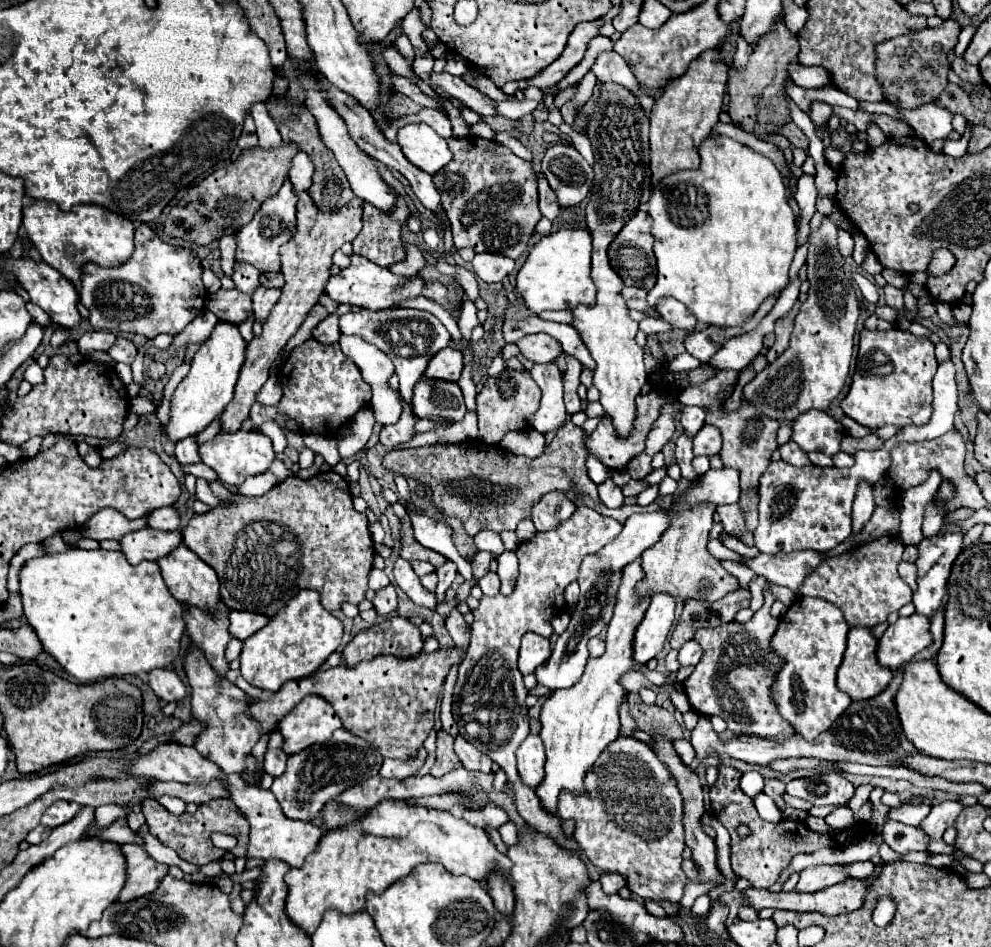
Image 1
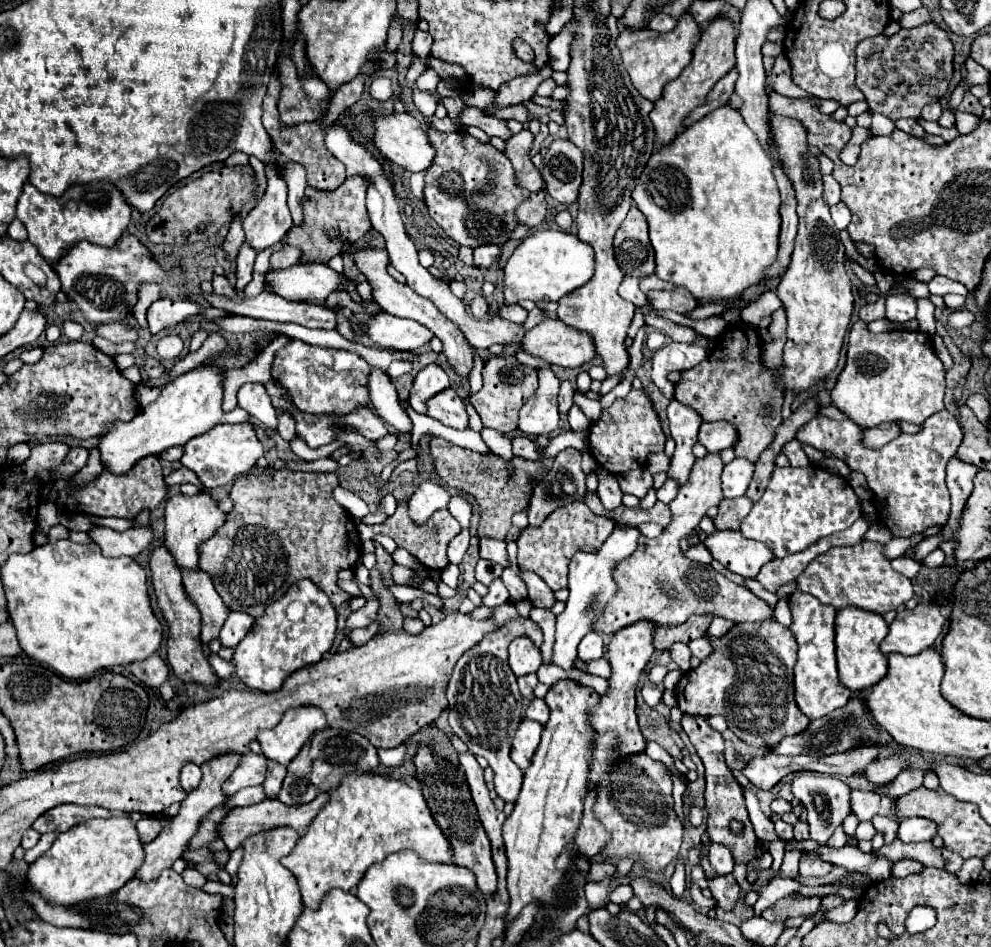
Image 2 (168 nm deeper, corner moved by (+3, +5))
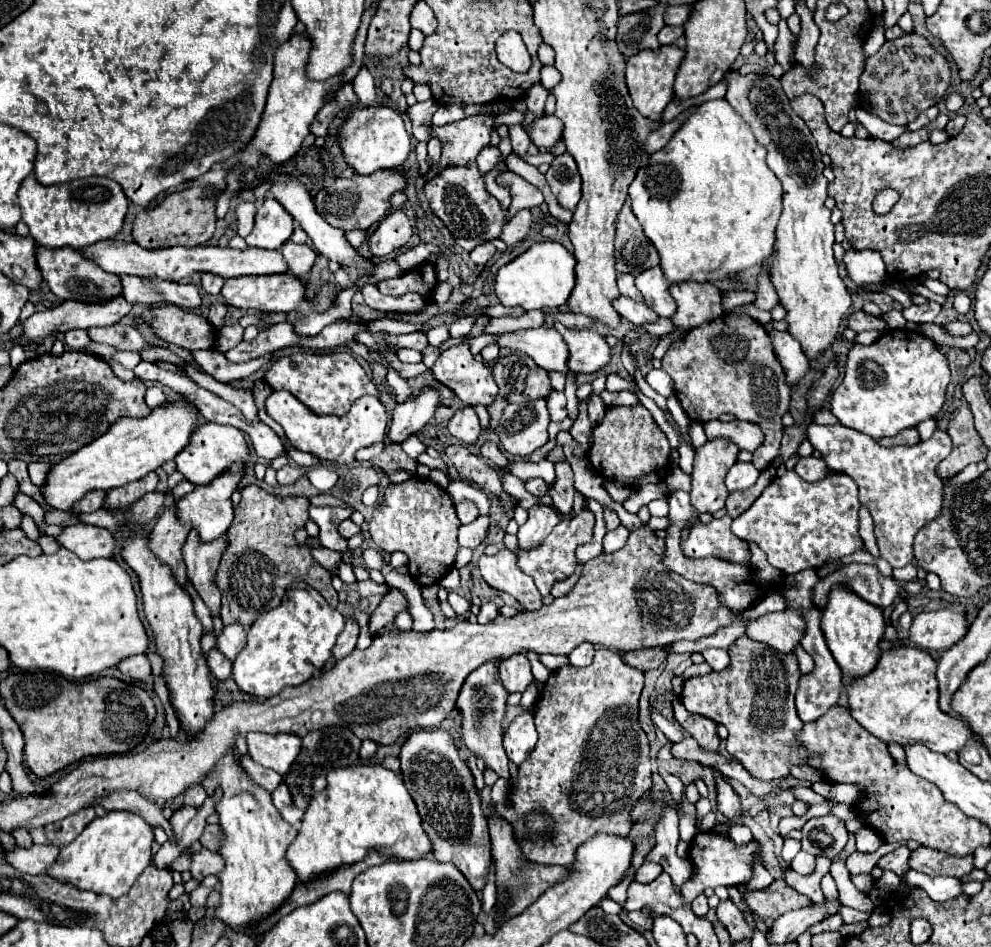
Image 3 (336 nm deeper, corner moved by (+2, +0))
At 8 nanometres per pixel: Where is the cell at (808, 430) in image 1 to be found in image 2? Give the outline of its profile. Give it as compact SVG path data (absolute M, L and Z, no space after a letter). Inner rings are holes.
M947 409L931 415L923 423L921 433L901 435L881 449L869 449L863 445L863 429L859 425L851 423L849 419L831 421L821 413L817 413L797 433L797 439L803 445L811 445L819 451L831 451L853 471L865 475L867 485L873 491L875 505L879 507L883 517L889 517L883 519L883 523L893 537L911 537L915 533L923 533L933 525L943 527L949 521L951 501L945 485L945 465L955 455L961 437L961 427Z

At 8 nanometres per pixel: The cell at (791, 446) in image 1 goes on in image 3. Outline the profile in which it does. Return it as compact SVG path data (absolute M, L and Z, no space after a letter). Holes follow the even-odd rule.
M810 456L810 458L800 458L800 460L796 462L794 470L796 470L798 476L802 476L804 480L814 482L814 480L820 480L820 478L826 476L828 466L824 464L822 458L814 458L814 456Z

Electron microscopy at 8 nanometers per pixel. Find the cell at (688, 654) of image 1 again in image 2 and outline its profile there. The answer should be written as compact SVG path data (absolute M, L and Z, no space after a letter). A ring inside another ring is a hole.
M699 637L699 639L691 641L691 643L689 643L689 649L691 649L693 655L699 657L699 659L707 659L707 657L713 653L713 645L711 645L711 641L709 641L707 637Z

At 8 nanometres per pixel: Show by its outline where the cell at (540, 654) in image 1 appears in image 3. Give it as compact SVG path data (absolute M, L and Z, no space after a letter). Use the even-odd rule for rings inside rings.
M526 654L510 656L508 660L500 662L500 678L508 692L524 692L526 686L534 680Z

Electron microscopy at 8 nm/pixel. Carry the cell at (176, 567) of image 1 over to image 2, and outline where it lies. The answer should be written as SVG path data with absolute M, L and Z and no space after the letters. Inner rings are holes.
M197 493L193 497L189 495L173 495L165 503L165 547L171 551L179 567L187 569L197 569L199 561L199 545L213 537L217 529L225 523L225 513L219 509L219 503L207 495L207 493Z

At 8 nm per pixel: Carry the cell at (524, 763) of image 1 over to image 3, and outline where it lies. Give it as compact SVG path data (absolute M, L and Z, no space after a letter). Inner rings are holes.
M530 712L520 714L504 734L504 748L508 758L516 766L522 764L526 756L530 756L532 748L536 746L536 740L538 740L538 734L534 726L534 716Z

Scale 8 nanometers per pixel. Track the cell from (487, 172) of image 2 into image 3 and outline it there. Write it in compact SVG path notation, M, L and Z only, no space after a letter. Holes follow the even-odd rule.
M472 162L460 168L444 168L436 178L426 182L424 186L424 196L432 212L446 224L454 240L466 252L472 252L472 248L484 242L500 238L502 226L508 222L508 210L504 210L500 202L486 190L484 178L486 174L482 174L478 170L478 164Z

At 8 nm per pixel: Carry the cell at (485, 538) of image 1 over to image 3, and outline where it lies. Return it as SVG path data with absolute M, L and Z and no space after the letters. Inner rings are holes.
M500 550L494 556L482 556L478 560L478 570L492 588L512 594L526 610L538 610L542 606L542 594L538 592L534 578L516 566L514 552Z

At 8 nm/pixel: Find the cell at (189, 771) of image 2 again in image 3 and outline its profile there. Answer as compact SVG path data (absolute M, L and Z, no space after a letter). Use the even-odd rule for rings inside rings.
M194 784L184 792L184 804L200 806L204 800L206 800L206 790L202 784Z

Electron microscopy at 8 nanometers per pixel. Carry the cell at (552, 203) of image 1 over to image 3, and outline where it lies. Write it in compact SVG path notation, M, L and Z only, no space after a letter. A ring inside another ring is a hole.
M528 208L518 210L516 216L504 226L500 238L502 238L508 246L512 246L512 244L520 242L520 240L530 232L530 226L532 226L532 212L530 212Z

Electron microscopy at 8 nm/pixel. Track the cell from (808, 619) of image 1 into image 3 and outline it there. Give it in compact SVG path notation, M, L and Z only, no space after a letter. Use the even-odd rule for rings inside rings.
M812 606L812 608L806 608L806 610L798 610L798 612L804 616L804 622L806 622L806 632L804 632L800 644L814 658L814 670L800 678L798 692L796 692L796 710L798 710L798 716L800 716L802 722L814 722L820 716L824 716L824 712L828 712L828 708L838 704L838 698L844 690L844 684L842 684L840 666L836 664L836 660L830 654L830 650L826 646L826 640L824 640L824 632L822 632L822 626L820 626L822 610Z

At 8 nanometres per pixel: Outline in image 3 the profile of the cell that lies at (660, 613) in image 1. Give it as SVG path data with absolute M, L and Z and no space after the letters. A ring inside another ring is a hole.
M598 648L594 662L586 668L566 666L552 672L544 692L538 696L534 722L540 734L536 748L526 762L518 768L518 784L512 798L512 806L518 814L530 814L528 828L538 832L546 826L540 816L532 816L534 810L544 810L554 820L556 836L552 840L528 840L522 842L522 854L530 862L572 866L578 844L584 844L596 834L628 836L632 822L630 810L638 798L652 786L650 778L650 746L644 730L638 724L638 698L644 688L644 672L624 662L624 652L612 652L612 648Z

